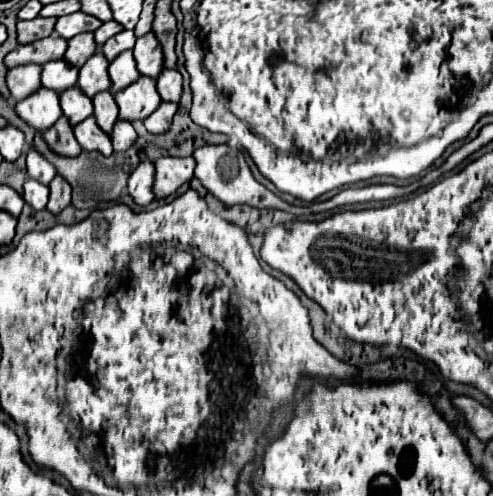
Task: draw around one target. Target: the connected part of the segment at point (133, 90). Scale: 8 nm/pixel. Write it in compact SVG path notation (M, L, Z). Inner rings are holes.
M140 76L134 84L114 94L122 120L130 120L130 122L144 120L162 104L162 98L158 98L158 90L154 82L156 82L154 78Z

